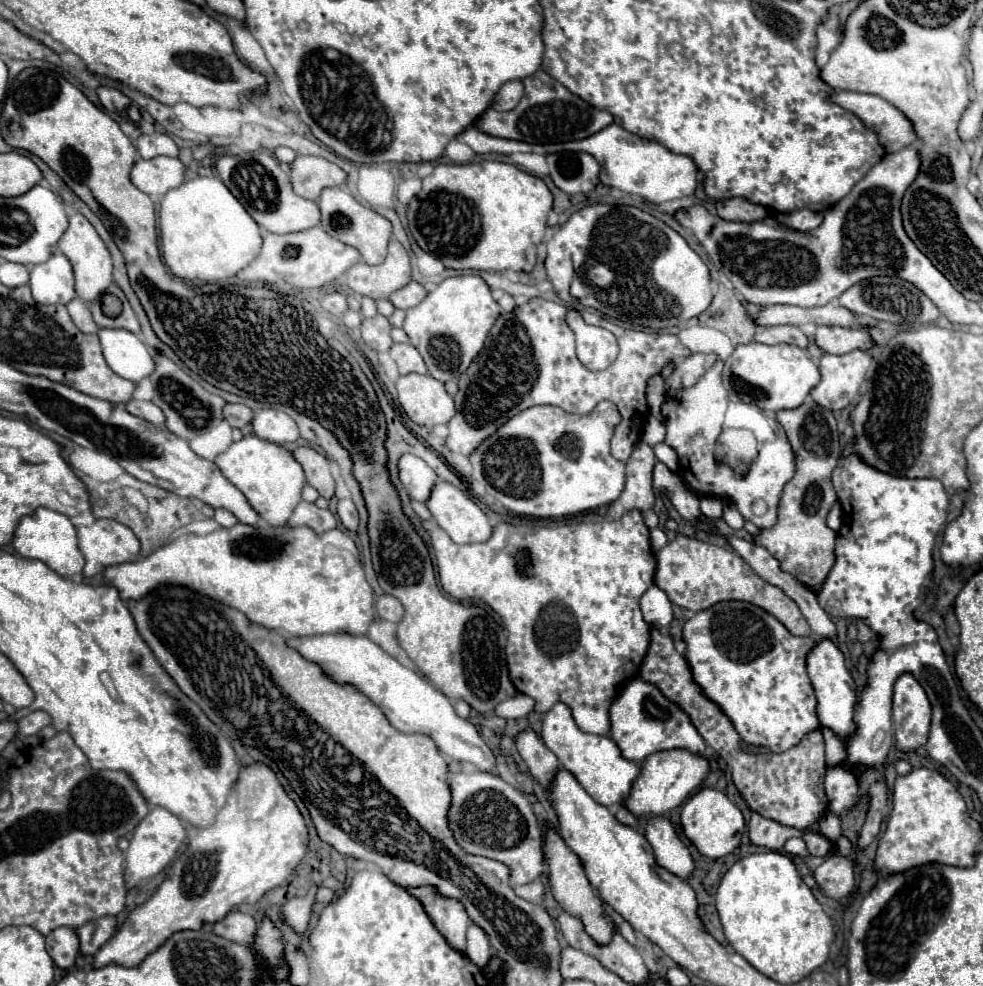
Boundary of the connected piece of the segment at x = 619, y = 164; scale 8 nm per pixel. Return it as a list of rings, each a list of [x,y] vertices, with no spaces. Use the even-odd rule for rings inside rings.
[[[612,123],[604,127],[604,131],[598,131],[596,135],[590,135],[588,139],[580,139],[576,143],[564,143],[564,147],[554,147],[552,151],[584,151],[594,155],[594,159],[600,163],[602,172],[600,182],[616,189],[622,189],[632,195],[640,195],[650,203],[664,203],[682,199],[688,195],[694,195],[696,191],[696,165],[686,155],[670,153],[660,143],[642,139],[634,133],[628,133],[618,123]]]

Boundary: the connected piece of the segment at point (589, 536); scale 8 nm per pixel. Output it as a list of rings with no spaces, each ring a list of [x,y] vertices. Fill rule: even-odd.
[[[630,511],[624,517],[620,517],[618,521],[600,521],[600,523],[578,523],[578,525],[562,525],[562,527],[542,527],[538,531],[532,533],[516,533],[512,525],[498,525],[494,529],[494,535],[486,541],[486,543],[470,543],[470,545],[456,545],[446,531],[442,531],[440,527],[432,525],[430,521],[422,521],[422,527],[428,531],[430,535],[430,545],[434,549],[436,555],[436,565],[438,565],[438,575],[442,581],[442,589],[452,595],[458,601],[464,599],[476,599],[486,603],[488,607],[492,607],[504,621],[504,627],[508,629],[508,645],[506,645],[506,661],[508,661],[508,671],[510,671],[510,679],[514,683],[514,687],[532,697],[536,701],[534,711],[536,713],[546,713],[552,709],[554,703],[562,701],[568,703],[568,707],[572,707],[572,717],[576,719],[576,725],[580,727],[580,731],[584,733],[594,733],[594,735],[608,735],[610,731],[610,723],[608,723],[608,707],[612,703],[612,699],[616,697],[616,691],[620,691],[624,687],[624,683],[628,683],[626,679],[634,679],[636,669],[640,667],[648,643],[650,643],[650,625],[642,619],[640,613],[640,597],[642,593],[654,583],[654,571],[656,571],[656,559],[654,553],[650,549],[650,531],[642,521],[642,513],[640,511]]]

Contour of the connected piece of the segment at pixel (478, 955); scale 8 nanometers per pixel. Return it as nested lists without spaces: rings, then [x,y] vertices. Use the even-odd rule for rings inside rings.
[[[470,923],[468,933],[468,947],[466,947],[466,955],[472,963],[476,963],[478,967],[484,967],[490,959],[490,943],[488,943],[488,935],[484,935],[482,927],[476,927],[476,923]]]

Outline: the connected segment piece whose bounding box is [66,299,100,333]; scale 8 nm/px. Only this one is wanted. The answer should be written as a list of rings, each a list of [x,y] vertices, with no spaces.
[[[72,299],[72,303],[68,303],[66,307],[68,307],[68,313],[70,313],[72,321],[76,323],[76,327],[80,327],[80,331],[84,331],[84,333],[98,333],[100,331],[92,319],[88,305],[82,299]]]

